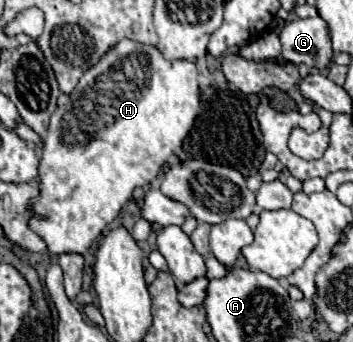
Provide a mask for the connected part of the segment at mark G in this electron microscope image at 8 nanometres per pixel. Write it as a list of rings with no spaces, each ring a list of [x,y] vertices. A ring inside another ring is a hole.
[[[308,17],[286,23],[280,33],[280,43],[284,59],[294,65],[306,63],[324,71],[332,63],[328,25],[322,17]]]

